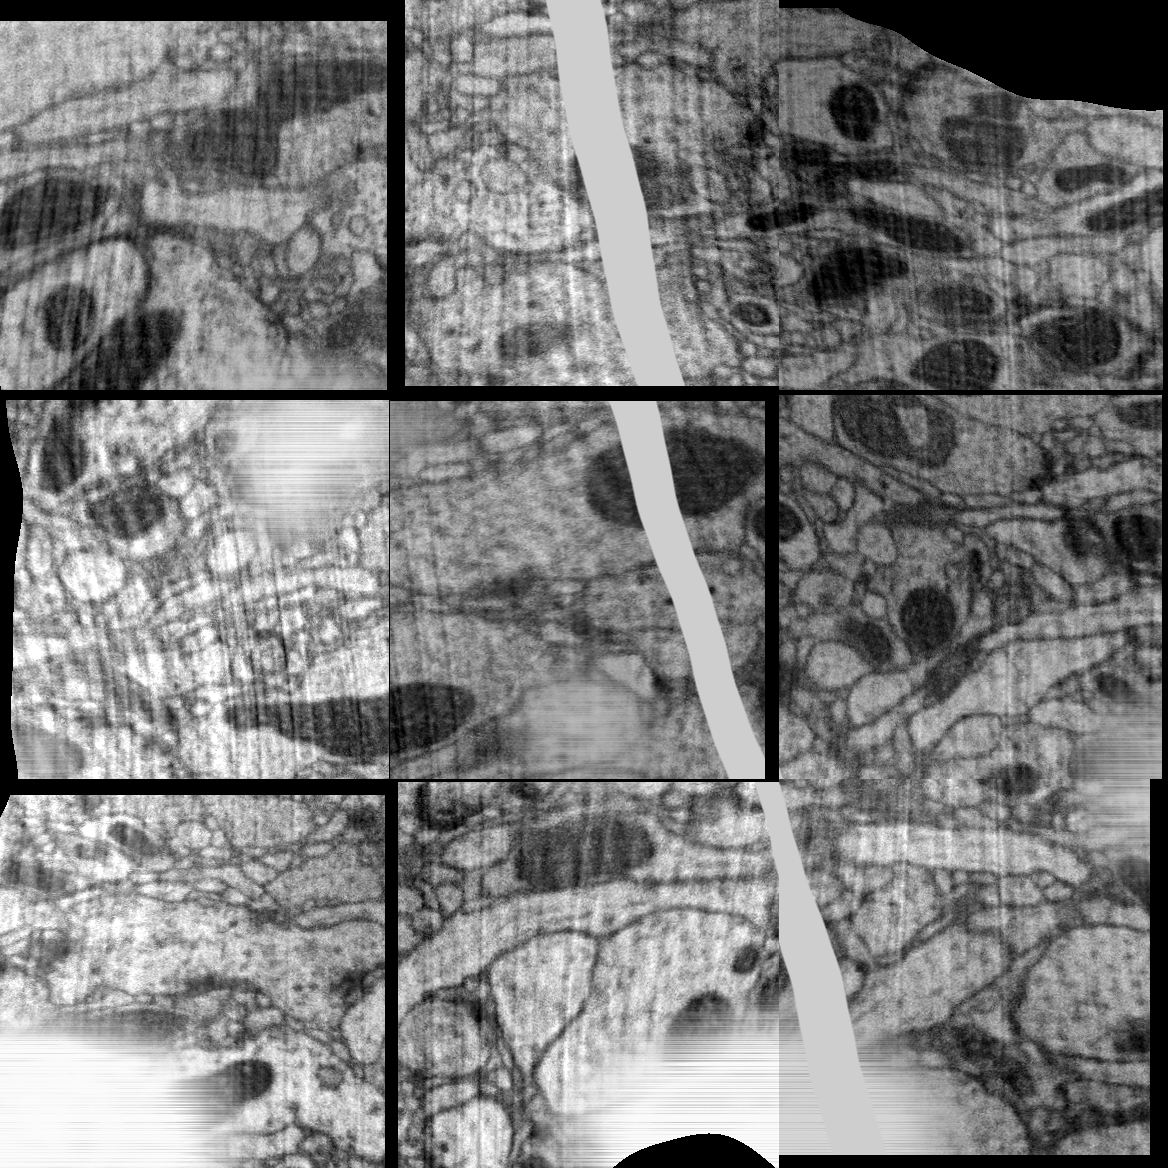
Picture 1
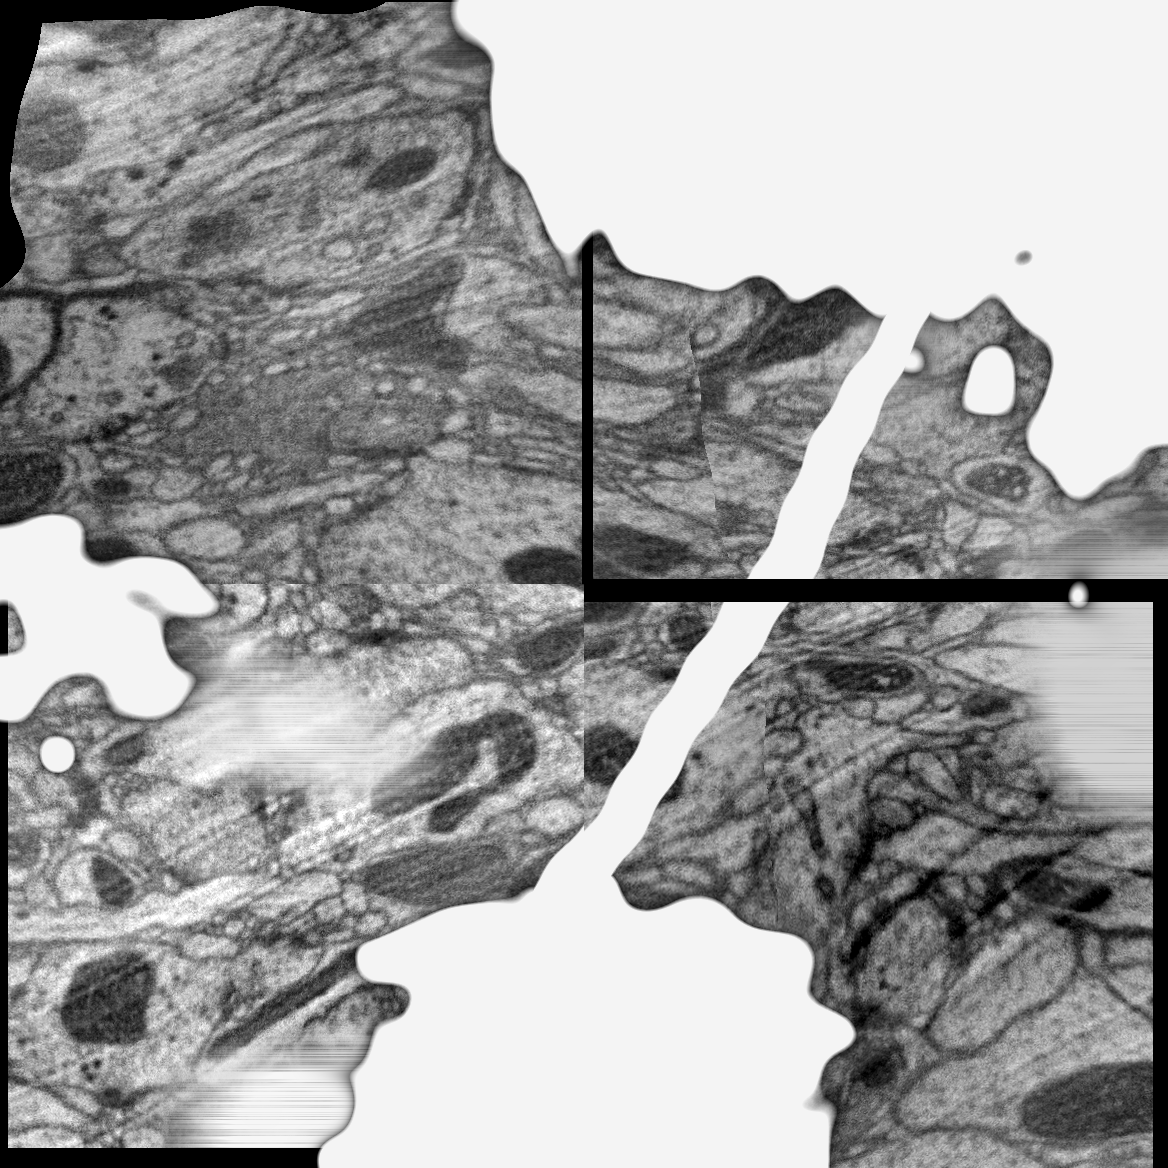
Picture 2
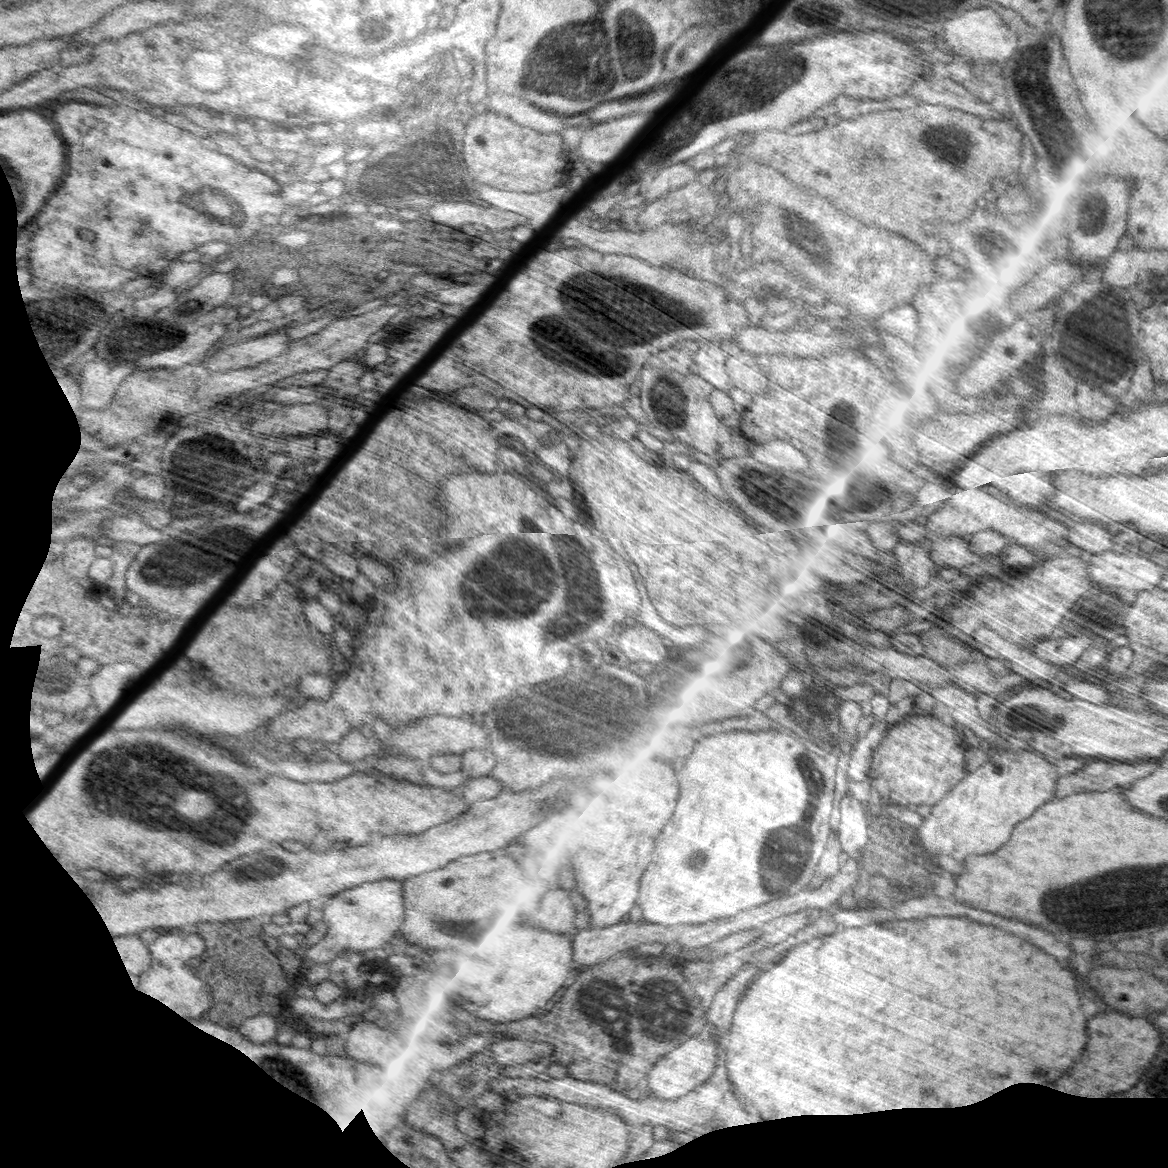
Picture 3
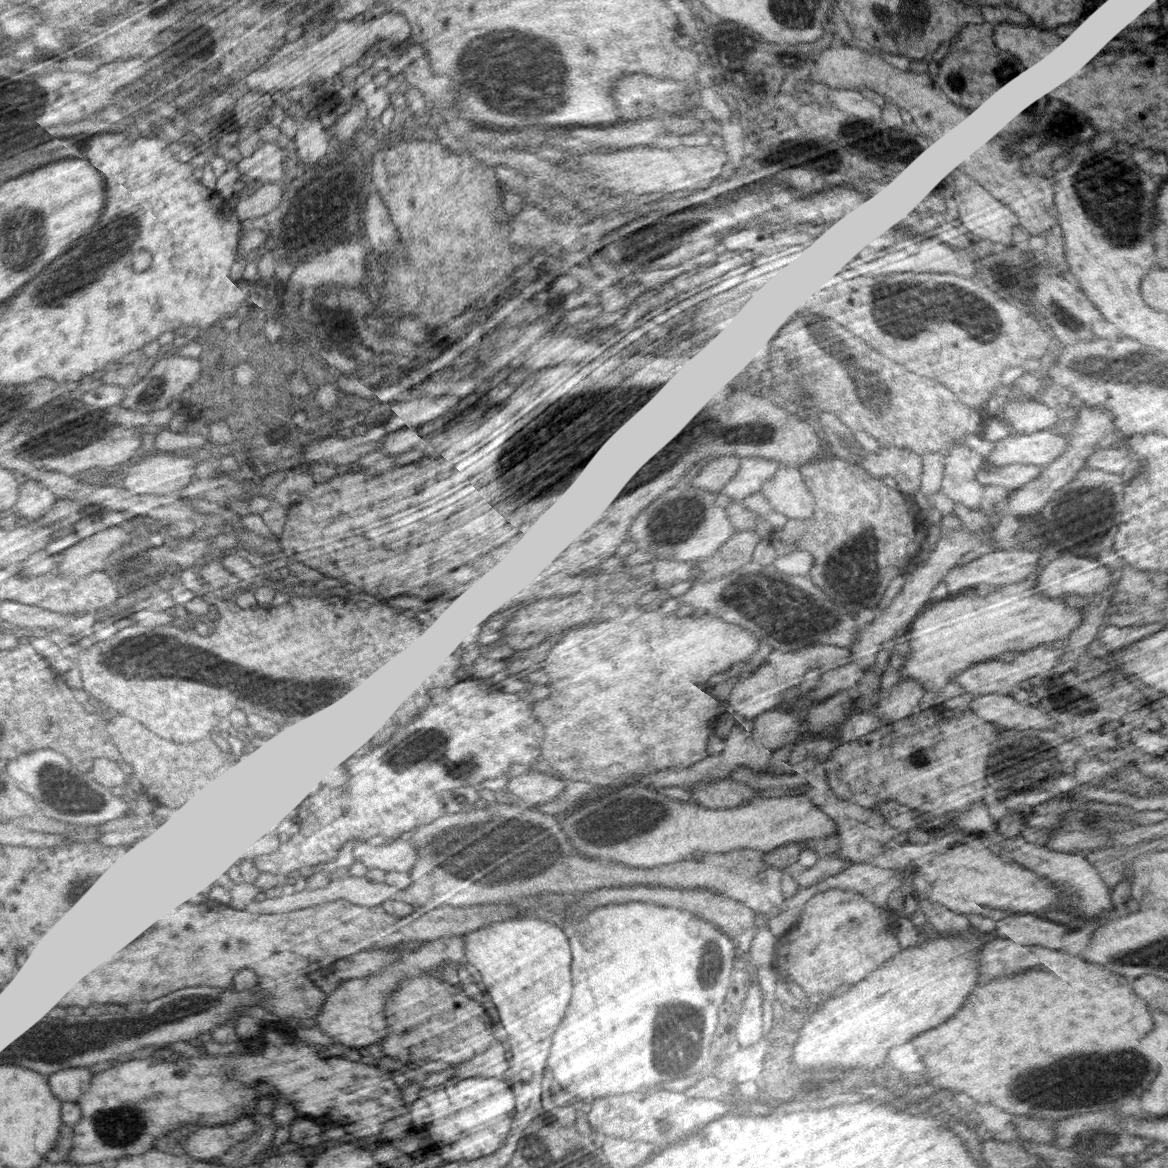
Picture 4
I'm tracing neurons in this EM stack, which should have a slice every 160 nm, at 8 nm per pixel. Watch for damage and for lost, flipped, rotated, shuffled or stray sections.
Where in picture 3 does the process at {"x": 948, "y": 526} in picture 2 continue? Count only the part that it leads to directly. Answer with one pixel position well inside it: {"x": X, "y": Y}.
{"x": 940, "y": 316}

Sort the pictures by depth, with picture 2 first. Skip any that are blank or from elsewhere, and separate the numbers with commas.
2, 3, 4, 1

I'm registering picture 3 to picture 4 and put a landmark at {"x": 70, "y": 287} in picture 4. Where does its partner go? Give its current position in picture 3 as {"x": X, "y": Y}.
{"x": 70, "y": 215}

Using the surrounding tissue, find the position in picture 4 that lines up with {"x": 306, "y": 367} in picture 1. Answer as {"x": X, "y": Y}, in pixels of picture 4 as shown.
{"x": 251, "y": 265}

